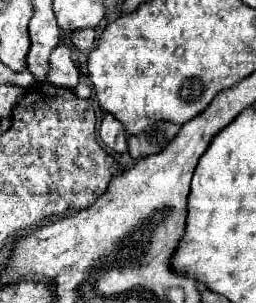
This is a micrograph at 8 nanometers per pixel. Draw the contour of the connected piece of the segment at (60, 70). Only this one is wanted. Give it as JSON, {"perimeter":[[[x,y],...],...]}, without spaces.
{"perimeter":[[[59,44],[49,54],[49,76],[45,82],[61,88],[75,88],[79,82],[79,70],[71,60],[71,48],[67,44]]]}

